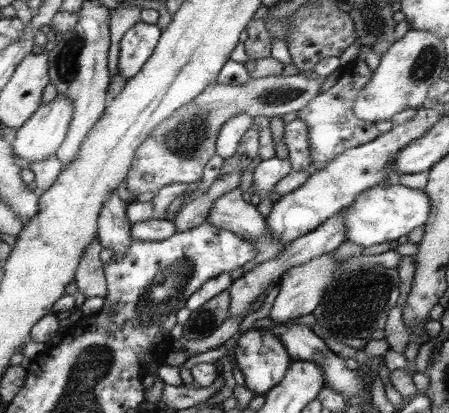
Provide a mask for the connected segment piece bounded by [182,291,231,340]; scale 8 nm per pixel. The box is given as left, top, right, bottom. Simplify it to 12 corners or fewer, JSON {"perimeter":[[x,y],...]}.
{"perimeter":[[228,292],[191,311],[182,340],[210,336],[229,317]]}

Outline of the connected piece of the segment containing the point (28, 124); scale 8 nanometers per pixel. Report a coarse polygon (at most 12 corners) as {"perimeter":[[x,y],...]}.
{"perimeter":[[60,94],[17,130],[13,154],[48,160],[65,142],[71,98]]}

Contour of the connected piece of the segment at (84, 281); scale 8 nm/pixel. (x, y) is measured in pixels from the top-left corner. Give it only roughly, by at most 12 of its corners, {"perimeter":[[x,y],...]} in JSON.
{"perimeter":[[93,239],[77,268],[84,299],[106,298],[108,283]]}

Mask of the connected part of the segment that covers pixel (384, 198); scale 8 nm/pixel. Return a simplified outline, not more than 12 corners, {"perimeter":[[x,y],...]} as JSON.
{"perimeter":[[397,182],[362,192],[345,240],[396,243],[432,214],[426,190]]}

